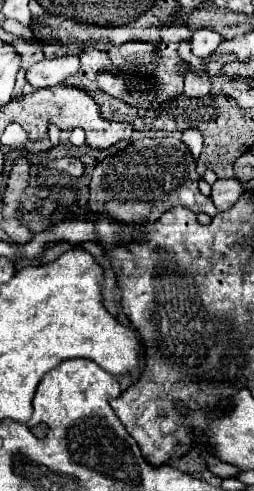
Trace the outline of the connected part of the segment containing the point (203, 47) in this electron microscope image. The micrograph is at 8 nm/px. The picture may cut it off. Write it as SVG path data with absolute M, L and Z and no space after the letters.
M196 30L190 40L192 54L198 58L210 58L216 52L216 48L220 46L220 42L222 42L220 34L216 34L212 30Z

